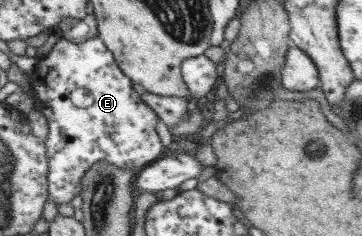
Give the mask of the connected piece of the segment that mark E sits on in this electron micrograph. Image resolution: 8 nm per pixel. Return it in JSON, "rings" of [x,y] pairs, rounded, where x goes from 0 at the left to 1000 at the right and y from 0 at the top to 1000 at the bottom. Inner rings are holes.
{"rings":[[[273,140],[268,157],[218,182],[166,157],[130,242],[116,250],[108,292],[91,305],[88,335],[91,403],[133,525],[127,606],[138,695],[130,733],[130,835],[155,877],[202,852],[207,826],[224,826],[229,758],[279,678],[296,678],[334,716],[365,716],[381,742],[406,699],[434,682],[459,631],[434,564],[442,487],[406,445],[384,373],[326,275],[315,229]]]}

